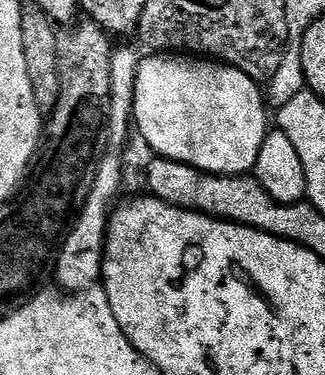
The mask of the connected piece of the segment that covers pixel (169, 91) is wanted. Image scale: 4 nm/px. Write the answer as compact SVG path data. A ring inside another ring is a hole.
M156 51L148 56L152 57L140 57L132 115L135 128L136 125L140 128L145 143L153 149L151 152L222 177L251 174L258 151L262 151L262 143L270 132L270 113L268 117L266 97L258 82L233 65L211 59L185 59L167 51Z

